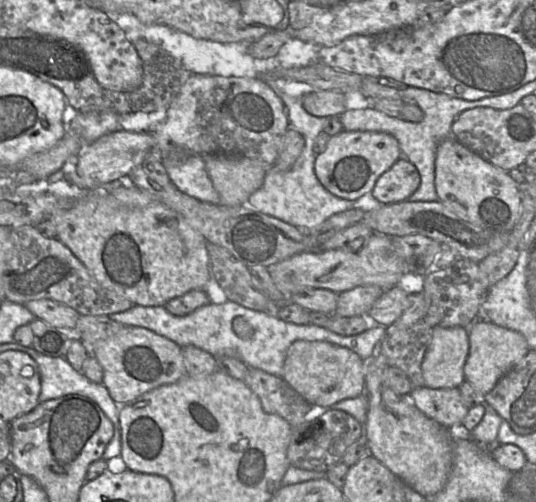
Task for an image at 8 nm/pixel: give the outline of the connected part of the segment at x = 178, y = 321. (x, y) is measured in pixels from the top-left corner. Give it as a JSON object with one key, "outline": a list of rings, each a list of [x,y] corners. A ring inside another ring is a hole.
{"outline":[[[230,300],[223,304],[209,303],[185,316],[173,315],[164,306],[133,305],[130,309],[111,314],[109,317],[124,325],[147,328],[172,340],[181,347],[195,346],[215,357],[234,357],[244,362],[248,367],[257,368],[280,377],[283,376],[287,350],[296,340],[325,341],[346,347],[367,361],[378,352],[380,341],[387,328],[378,323],[373,323],[366,331],[358,335],[341,336],[325,327],[314,324],[297,325],[285,322],[276,316],[246,308]],[[236,317],[244,318],[253,327],[252,337],[242,339],[235,334],[232,323]]]}

